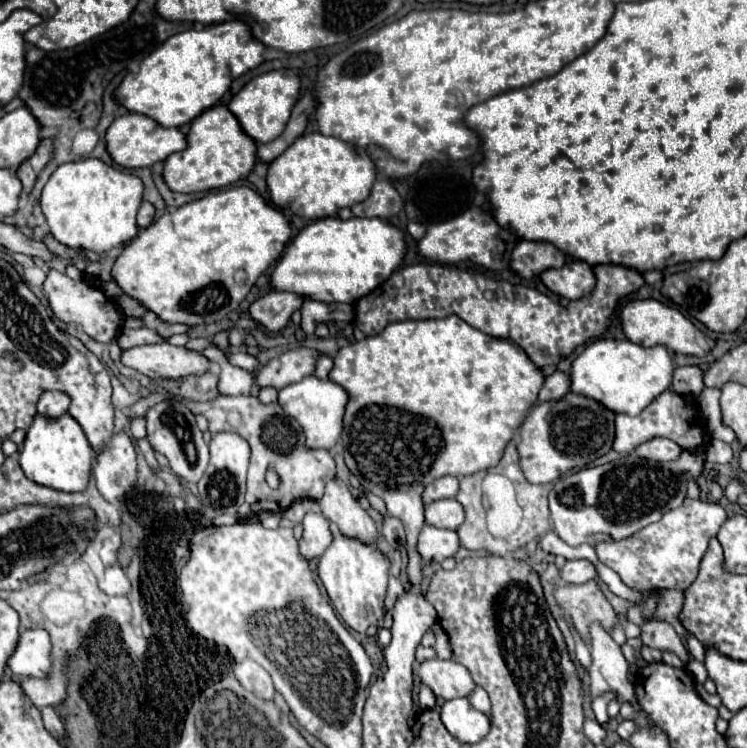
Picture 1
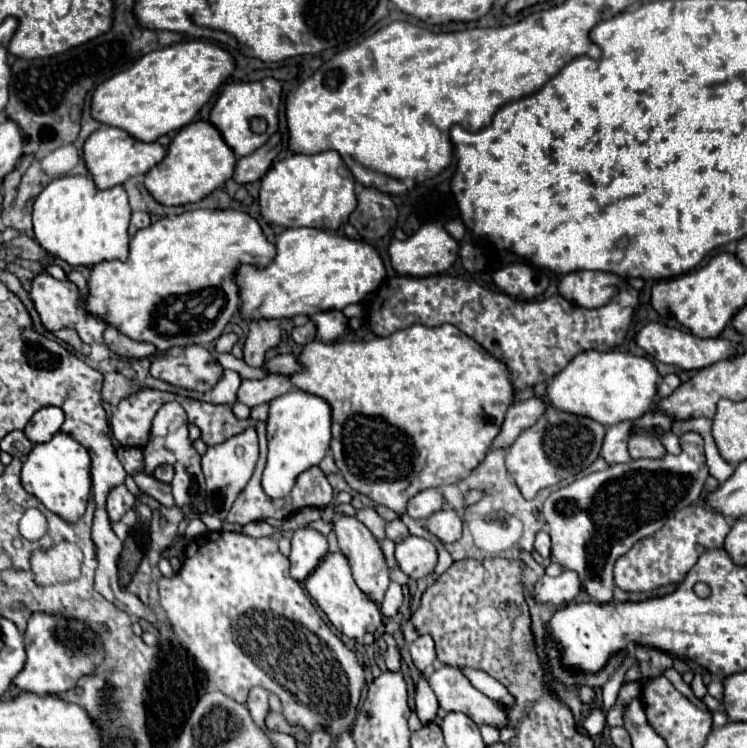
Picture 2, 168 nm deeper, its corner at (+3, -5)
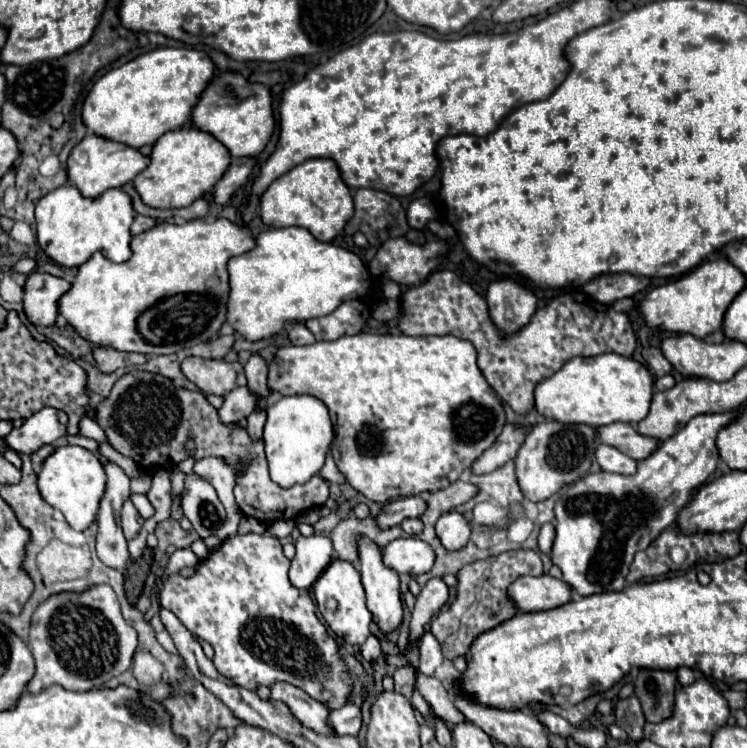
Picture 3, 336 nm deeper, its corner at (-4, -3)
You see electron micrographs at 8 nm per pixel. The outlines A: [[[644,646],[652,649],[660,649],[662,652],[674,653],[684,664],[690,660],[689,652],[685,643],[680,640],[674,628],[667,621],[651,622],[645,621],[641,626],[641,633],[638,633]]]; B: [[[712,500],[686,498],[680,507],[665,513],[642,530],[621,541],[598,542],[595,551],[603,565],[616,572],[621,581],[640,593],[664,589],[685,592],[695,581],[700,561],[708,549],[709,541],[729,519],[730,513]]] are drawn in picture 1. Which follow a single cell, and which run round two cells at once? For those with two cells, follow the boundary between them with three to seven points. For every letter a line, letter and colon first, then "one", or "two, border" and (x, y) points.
A: one
B: one

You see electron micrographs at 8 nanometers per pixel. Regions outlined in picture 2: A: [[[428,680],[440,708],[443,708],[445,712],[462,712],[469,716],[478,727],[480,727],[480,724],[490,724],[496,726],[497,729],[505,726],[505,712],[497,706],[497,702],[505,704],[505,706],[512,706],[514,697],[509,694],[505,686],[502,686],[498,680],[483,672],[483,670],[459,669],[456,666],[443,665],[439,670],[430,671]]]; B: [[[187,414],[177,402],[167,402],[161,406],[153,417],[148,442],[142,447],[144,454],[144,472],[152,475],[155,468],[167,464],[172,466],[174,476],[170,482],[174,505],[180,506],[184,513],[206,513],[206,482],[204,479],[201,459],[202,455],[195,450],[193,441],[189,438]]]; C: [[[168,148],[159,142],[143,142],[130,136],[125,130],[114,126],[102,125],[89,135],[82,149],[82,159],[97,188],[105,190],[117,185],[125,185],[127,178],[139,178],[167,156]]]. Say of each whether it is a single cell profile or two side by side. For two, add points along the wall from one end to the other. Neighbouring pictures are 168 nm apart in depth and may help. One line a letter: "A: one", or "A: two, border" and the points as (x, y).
A: two, border (461, 669), (460, 671), (480, 691), (496, 702)
B: one
C: one

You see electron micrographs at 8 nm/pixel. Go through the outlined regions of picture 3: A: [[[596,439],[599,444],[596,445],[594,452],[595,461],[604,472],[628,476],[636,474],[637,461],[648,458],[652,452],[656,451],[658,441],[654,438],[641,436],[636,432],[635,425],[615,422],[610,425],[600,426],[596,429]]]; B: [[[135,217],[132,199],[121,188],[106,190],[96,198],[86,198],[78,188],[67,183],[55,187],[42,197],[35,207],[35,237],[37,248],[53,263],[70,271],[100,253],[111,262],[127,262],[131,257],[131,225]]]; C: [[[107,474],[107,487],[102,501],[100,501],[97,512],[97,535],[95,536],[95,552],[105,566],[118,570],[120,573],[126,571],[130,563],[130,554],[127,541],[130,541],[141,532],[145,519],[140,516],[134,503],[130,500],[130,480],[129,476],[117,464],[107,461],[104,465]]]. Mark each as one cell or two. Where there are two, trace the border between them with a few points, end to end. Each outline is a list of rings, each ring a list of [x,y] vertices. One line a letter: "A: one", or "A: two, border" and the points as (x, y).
A: two, border (599, 443), (612, 445), (636, 461)
B: one
C: two, border (129, 498), (120, 510), (120, 526), (127, 540)

